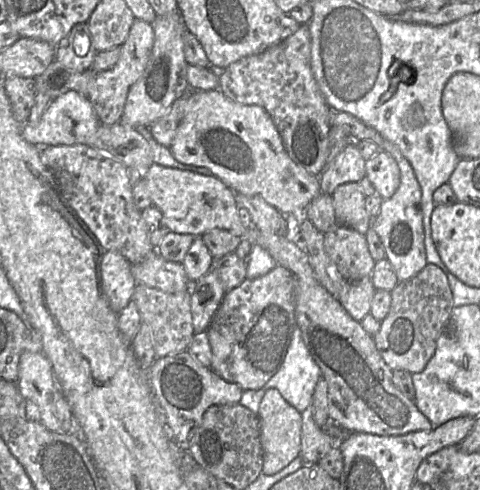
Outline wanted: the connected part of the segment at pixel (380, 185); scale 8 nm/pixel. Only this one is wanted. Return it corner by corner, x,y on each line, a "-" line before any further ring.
381,150
365,160
365,176
383,200
390,198
400,183
400,172
396,161

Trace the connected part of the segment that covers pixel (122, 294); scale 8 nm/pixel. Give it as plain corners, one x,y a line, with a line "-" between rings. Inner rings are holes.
106,251
100,264
100,282
110,308
119,313
132,300
136,281
130,262
117,251

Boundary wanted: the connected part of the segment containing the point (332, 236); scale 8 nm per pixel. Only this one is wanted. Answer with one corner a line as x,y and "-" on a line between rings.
336,225
324,233
324,248
347,282
371,276
375,261
369,253
365,235

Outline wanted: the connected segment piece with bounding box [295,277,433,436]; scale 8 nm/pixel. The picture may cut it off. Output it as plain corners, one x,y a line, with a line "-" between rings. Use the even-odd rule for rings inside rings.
296,277
295,318
302,339
328,385
328,415
331,422
347,432
379,436
405,435
433,429
419,411
392,381
392,372
361,323
353,319
338,299
315,277

